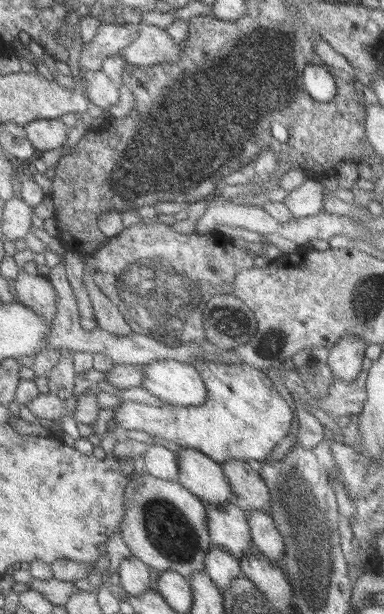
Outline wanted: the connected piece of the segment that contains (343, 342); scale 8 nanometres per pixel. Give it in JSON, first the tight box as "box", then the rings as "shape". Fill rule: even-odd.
{"box":[327,335,365,383],"shape":[[[345,335],[329,347],[327,367],[334,381],[349,383],[357,377],[361,370],[361,359],[363,359],[365,347],[365,343],[353,335]]]}

